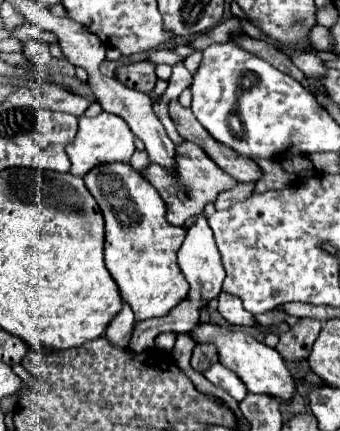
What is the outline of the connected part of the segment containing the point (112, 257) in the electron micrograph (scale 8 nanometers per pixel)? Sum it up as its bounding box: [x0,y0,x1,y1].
[85,162,189,322]

